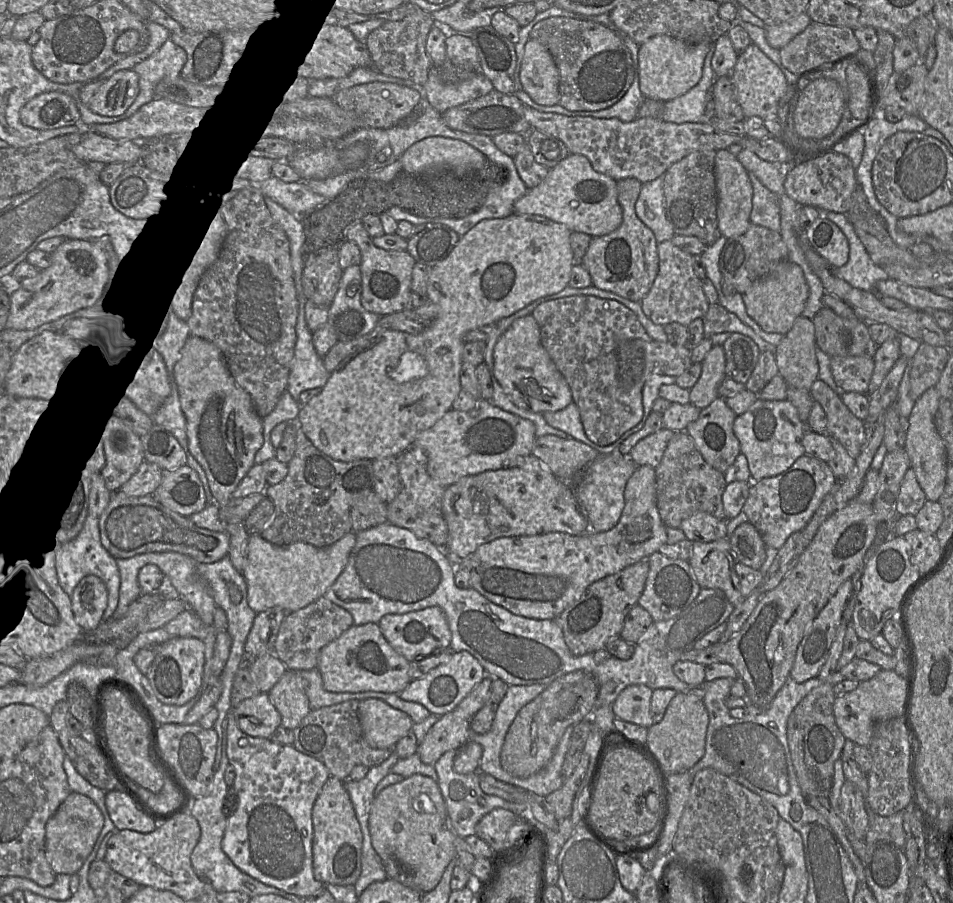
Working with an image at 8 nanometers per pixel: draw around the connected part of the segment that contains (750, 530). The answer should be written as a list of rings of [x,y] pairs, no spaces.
[[[749,522],[738,526],[729,537],[729,543],[737,562],[759,570],[766,559],[766,545]]]

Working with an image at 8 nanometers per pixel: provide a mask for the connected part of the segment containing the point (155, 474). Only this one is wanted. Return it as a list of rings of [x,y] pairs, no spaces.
[[[144,460],[117,491],[130,497],[152,495],[161,484],[162,476],[163,470],[158,465]]]

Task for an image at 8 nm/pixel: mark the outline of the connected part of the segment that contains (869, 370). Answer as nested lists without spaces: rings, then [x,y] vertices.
[[[834,356],[830,359],[833,379],[845,392],[867,394],[874,370],[873,358],[863,356]]]

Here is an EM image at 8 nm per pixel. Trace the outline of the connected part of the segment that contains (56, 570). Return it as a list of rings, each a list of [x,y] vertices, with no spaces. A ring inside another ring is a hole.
[[[87,515],[79,533],[61,545],[48,547],[48,556],[57,587],[69,597],[83,577],[94,575],[100,578],[108,592],[107,606],[102,614],[102,620],[111,619],[119,600],[120,576],[116,560],[101,544],[98,518]]]

